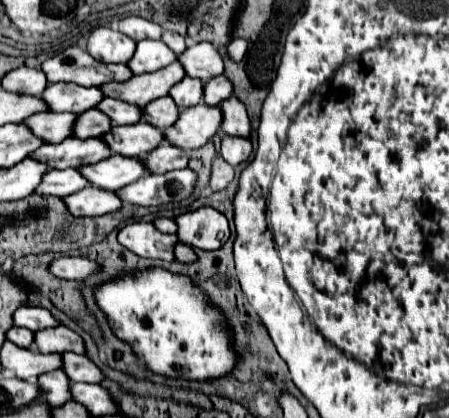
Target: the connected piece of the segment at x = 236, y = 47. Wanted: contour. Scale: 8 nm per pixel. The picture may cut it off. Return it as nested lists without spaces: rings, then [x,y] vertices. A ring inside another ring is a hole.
[[[233,39],[229,43],[229,57],[233,61],[241,61],[243,55],[245,55],[245,51],[247,51],[247,39]]]

